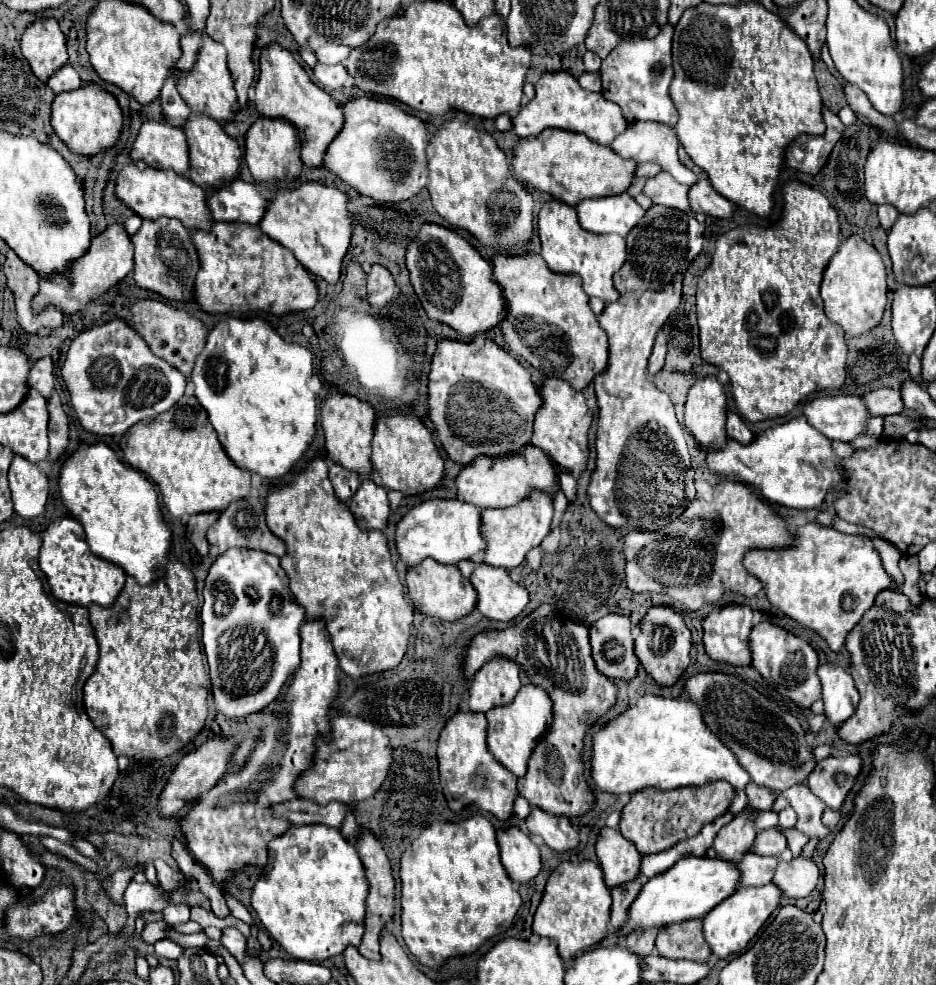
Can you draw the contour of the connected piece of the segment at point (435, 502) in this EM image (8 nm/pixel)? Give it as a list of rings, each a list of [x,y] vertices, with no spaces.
[[[430,499],[418,503],[396,523],[396,551],[408,567],[416,567],[428,557],[442,565],[456,565],[464,559],[480,563],[480,555],[484,553],[480,509],[458,499]]]

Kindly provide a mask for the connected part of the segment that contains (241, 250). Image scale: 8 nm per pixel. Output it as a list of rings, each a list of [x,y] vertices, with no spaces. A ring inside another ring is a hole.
[[[214,223],[212,231],[192,231],[192,241],[198,249],[202,263],[196,275],[194,299],[206,313],[228,313],[246,317],[258,311],[266,311],[276,317],[282,317],[288,313],[310,311],[318,301],[318,289],[316,283],[312,283],[310,273],[296,261],[292,251],[288,251],[280,243],[274,243],[272,239],[266,239],[266,235],[258,227],[244,223]]]

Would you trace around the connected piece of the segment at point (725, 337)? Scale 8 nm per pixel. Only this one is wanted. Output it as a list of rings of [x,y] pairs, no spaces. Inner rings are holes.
[[[788,183],[782,195],[784,211],[774,227],[745,224],[716,240],[714,261],[700,277],[696,291],[702,359],[728,373],[736,409],[740,417],[750,423],[784,417],[808,393],[839,389],[846,379],[845,333],[839,325],[828,323],[824,305],[820,303],[824,269],[840,245],[838,213],[820,191],[804,183]],[[756,365],[760,365],[762,371],[752,371]]]

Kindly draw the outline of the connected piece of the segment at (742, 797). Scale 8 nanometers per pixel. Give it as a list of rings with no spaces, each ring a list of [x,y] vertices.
[[[744,790],[736,791],[734,798],[731,801],[729,811],[734,815],[740,813],[748,805],[748,799]]]

